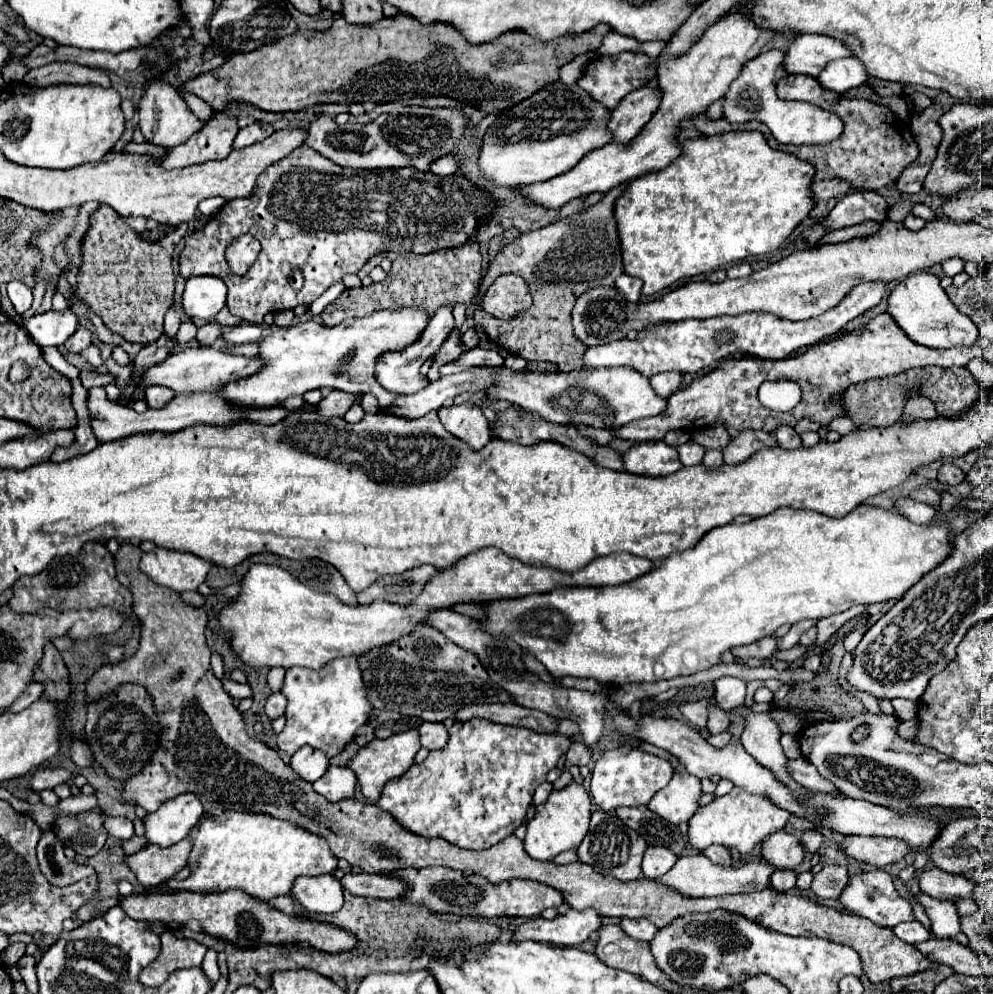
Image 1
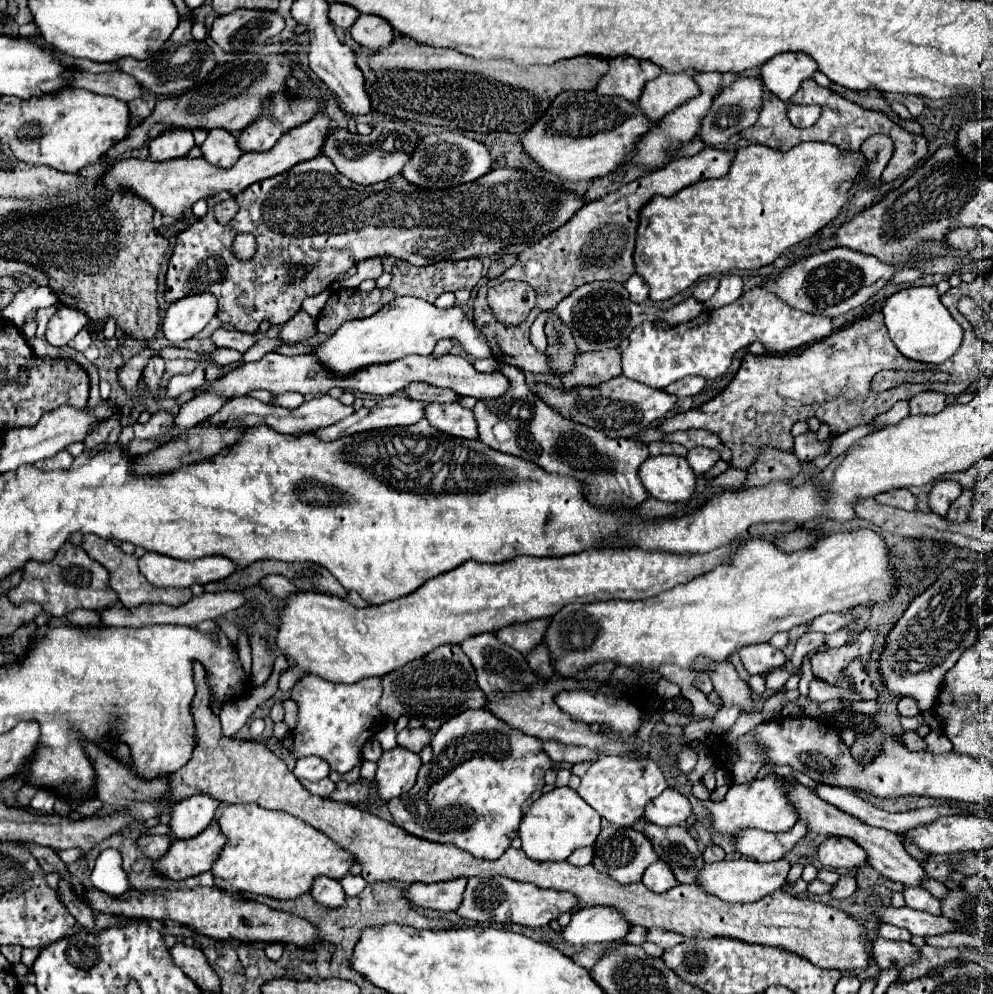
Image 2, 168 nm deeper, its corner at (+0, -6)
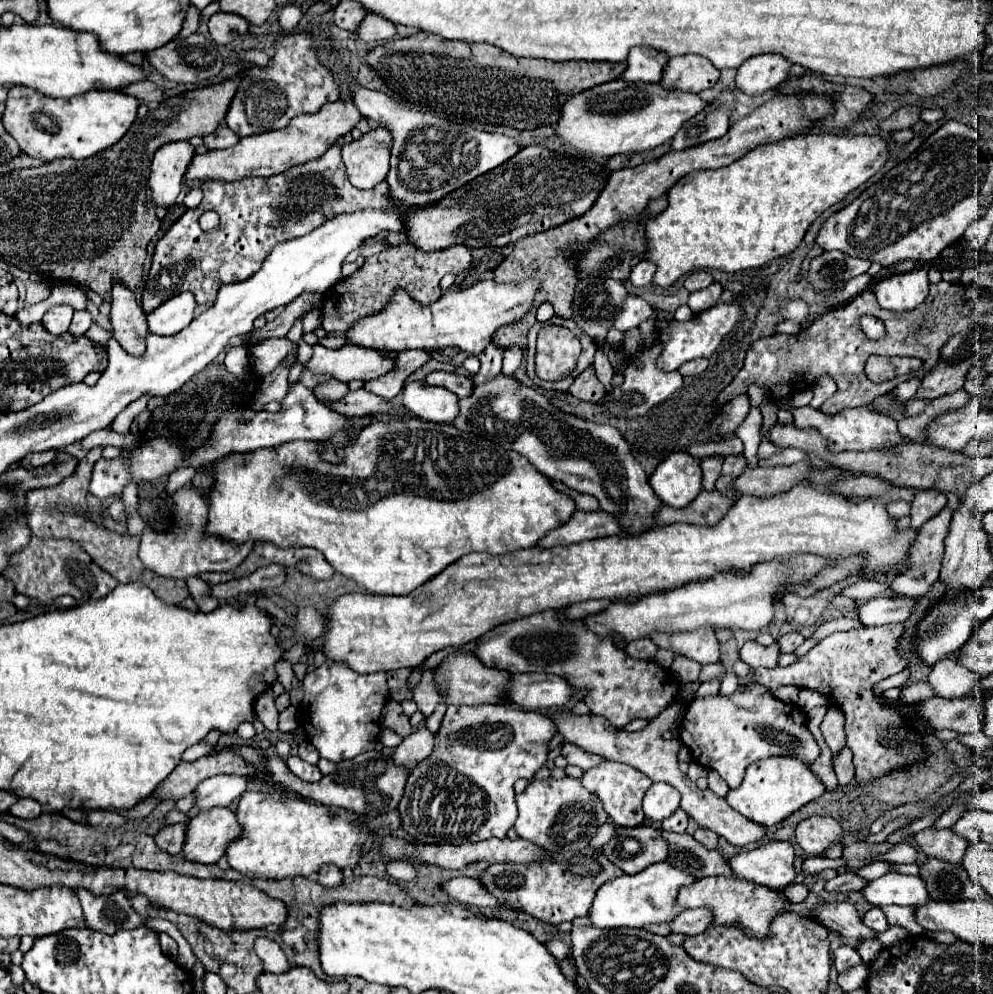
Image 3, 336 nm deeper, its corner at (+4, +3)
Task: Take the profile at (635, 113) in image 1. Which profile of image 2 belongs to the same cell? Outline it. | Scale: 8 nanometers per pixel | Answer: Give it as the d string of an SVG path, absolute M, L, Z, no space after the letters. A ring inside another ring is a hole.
M662 72L658 78L646 84L638 104L650 120L662 120L666 114L670 114L670 110L682 106L682 102L688 102L698 94L700 88L688 72Z

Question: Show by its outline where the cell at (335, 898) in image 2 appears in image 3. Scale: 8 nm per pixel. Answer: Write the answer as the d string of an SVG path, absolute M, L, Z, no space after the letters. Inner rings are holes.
M322 865L318 871L318 883L322 887L338 887L342 883L342 871L334 865Z

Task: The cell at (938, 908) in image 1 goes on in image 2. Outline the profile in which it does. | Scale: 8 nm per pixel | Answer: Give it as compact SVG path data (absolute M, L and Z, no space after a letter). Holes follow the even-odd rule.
M904 886L904 904L916 910L926 910L930 914L940 914L940 900L934 898L924 888L906 888Z

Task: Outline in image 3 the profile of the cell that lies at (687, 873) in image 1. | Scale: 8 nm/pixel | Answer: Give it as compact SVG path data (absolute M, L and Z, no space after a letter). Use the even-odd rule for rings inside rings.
M788 841L764 843L752 851L730 857L728 863L738 879L770 889L780 889L796 879L794 847Z

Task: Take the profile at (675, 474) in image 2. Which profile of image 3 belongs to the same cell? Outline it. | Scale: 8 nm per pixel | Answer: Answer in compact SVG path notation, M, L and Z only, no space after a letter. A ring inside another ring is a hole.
M686 451L668 453L666 459L652 471L650 487L662 503L670 507L686 507L686 503L702 491L700 461Z

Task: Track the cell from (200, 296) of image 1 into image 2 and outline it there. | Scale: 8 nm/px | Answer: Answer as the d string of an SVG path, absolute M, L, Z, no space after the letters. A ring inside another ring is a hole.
M210 294L186 296L182 300L176 300L166 310L162 334L170 342L188 340L196 336L210 322L210 318L216 316L216 310L218 310L216 296Z

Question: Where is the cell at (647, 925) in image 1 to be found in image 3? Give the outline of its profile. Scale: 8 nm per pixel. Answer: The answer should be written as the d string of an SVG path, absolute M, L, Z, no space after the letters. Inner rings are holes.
M688 909L688 911L682 911L676 919L672 919L668 923L668 927L672 929L672 933L698 935L708 929L710 919L712 919L712 915L706 909Z

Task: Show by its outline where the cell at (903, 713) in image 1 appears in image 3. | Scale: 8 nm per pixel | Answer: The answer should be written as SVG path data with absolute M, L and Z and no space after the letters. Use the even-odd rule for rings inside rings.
M926 681L904 685L902 691L900 691L900 701L908 703L908 705L924 701L924 699L930 699L930 697L934 697L934 691L932 691L932 687Z

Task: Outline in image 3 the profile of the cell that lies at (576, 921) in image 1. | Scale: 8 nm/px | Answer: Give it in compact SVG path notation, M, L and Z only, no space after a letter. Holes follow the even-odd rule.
M668 861L654 863L636 875L620 875L604 883L594 897L588 911L588 919L596 929L618 929L618 927L644 927L648 923L668 923L682 909L676 905L676 893L680 887L694 883L692 875L678 871Z

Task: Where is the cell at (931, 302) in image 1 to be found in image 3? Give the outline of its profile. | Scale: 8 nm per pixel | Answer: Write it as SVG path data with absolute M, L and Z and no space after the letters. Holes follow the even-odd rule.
M918 269L910 273L898 273L876 283L874 293L878 303L896 313L908 313L920 307L928 297L928 271Z

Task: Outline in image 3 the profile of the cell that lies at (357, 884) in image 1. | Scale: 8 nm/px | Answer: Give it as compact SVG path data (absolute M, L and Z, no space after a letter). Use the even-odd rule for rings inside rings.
M454 877L454 879L448 879L440 885L442 891L448 893L448 897L456 899L458 903L462 905L468 905L468 907L496 907L500 905L498 899L494 899L492 895L488 895L484 891L484 887L480 885L478 879L472 879L472 877Z

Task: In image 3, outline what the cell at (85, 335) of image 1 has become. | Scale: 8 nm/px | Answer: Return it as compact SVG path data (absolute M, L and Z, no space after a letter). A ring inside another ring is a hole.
M76 311L74 313L74 319L72 319L72 325L70 325L70 333L72 335L84 335L86 331L88 331L88 327L92 325L92 317L90 317L90 313L88 311Z

